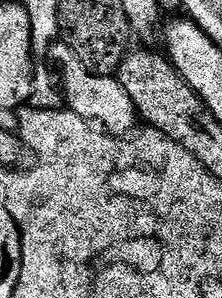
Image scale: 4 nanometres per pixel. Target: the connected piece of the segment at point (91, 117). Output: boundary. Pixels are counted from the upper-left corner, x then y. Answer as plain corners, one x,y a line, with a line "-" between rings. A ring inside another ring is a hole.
57,41
51,47
49,57
63,69
63,96
68,110
87,122
101,126
110,135
125,137
136,128
138,112
132,98
114,76
91,70
65,41

